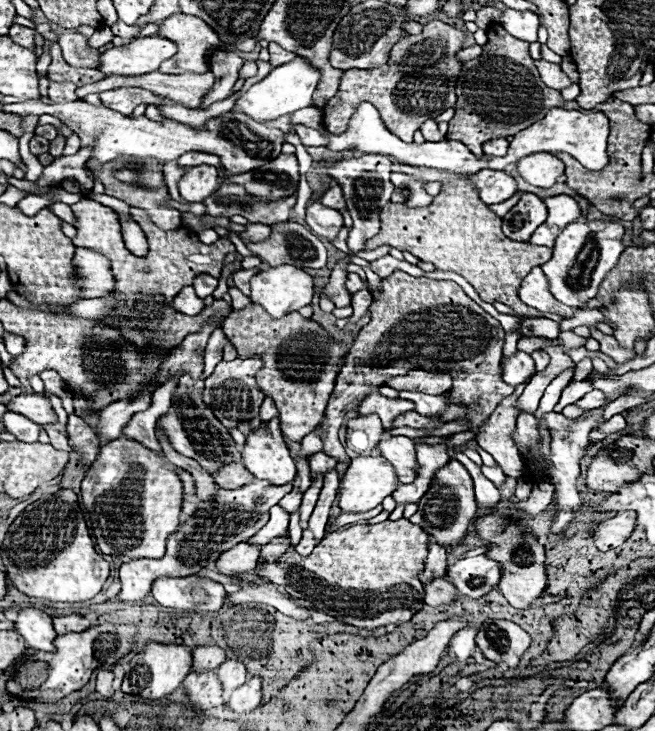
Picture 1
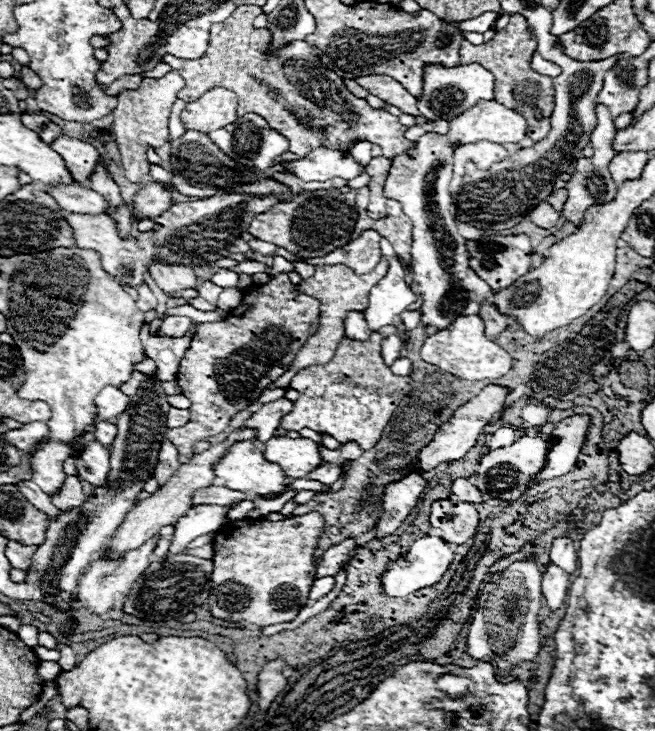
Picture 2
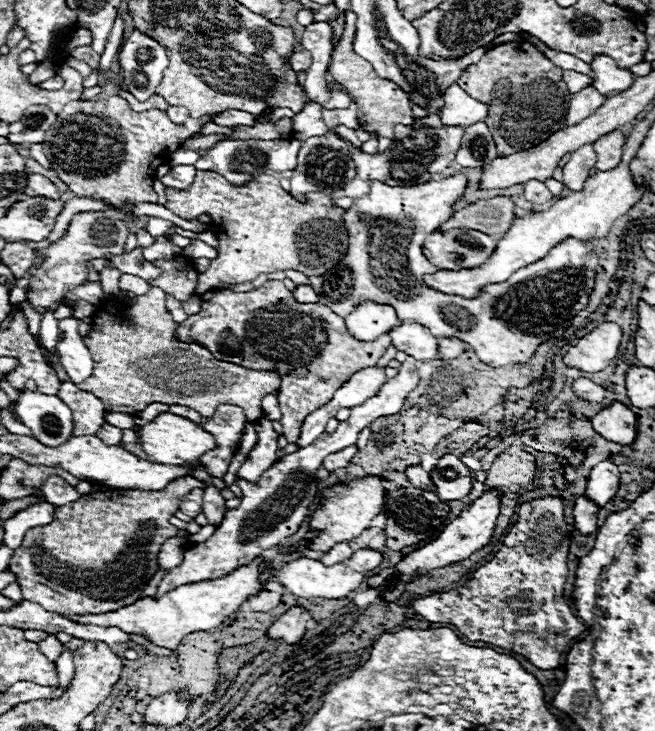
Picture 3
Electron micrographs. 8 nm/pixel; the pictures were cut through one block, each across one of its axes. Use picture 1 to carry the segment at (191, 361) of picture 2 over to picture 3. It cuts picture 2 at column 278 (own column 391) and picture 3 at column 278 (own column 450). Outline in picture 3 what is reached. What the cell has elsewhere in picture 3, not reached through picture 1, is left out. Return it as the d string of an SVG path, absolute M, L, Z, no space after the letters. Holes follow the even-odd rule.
M268 280L244 294L232 290L202 294L202 310L180 324L178 340L204 344L204 348L224 362L234 362L250 370L278 372L282 378L278 390L278 404L282 408L280 424L290 444L298 440L302 422L310 412L332 400L334 392L354 372L376 366L390 346L388 334L372 342L352 340L340 316L324 308L324 304L296 302L280 280Z

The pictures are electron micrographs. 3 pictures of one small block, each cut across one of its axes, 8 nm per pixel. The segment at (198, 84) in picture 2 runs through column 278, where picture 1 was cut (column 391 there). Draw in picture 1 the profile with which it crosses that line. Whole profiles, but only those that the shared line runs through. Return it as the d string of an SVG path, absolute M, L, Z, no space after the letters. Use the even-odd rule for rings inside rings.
M434 20L424 24L422 34L408 34L398 40L384 66L370 70L346 70L340 80L338 94L322 108L326 130L334 134L346 132L354 108L362 102L370 102L380 112L380 118L390 132L400 136L400 140L412 142L412 136L422 122L440 116L446 108L456 104L456 78L462 68L456 60L456 52L462 48L462 42L462 30Z

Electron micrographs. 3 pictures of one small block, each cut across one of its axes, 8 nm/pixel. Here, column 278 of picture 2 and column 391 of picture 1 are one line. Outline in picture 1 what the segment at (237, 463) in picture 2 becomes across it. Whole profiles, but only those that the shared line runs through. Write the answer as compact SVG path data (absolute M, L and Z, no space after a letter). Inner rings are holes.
M356 456L342 476L338 508L342 512L368 512L382 504L396 486L394 468L382 456Z

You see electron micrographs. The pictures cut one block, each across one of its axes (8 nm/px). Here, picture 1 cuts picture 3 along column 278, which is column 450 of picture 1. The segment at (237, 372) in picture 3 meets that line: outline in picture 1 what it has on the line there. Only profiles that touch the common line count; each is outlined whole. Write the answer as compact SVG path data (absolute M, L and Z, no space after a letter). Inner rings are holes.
M410 370L404 376L390 378L386 382L394 390L410 390L410 392L422 392L422 394L444 394L452 386L452 378L448 374L434 374L426 370Z

